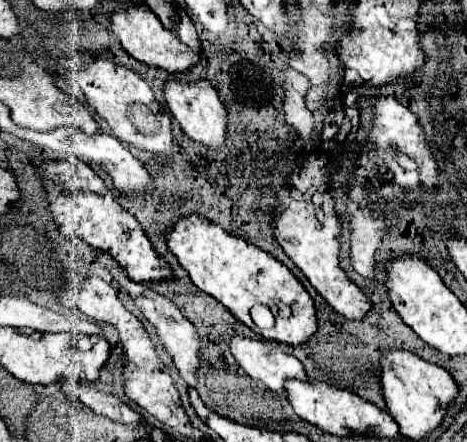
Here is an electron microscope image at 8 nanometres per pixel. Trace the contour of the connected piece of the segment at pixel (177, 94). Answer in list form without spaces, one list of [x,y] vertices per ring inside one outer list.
[[[165,80],[163,96],[165,96],[165,102],[167,102],[171,114],[177,118],[177,122],[181,124],[183,132],[189,138],[193,138],[201,144],[207,144],[209,148],[221,148],[221,144],[225,142],[227,112],[221,104],[221,100],[217,98],[217,92],[209,80],[197,80],[197,82]]]

